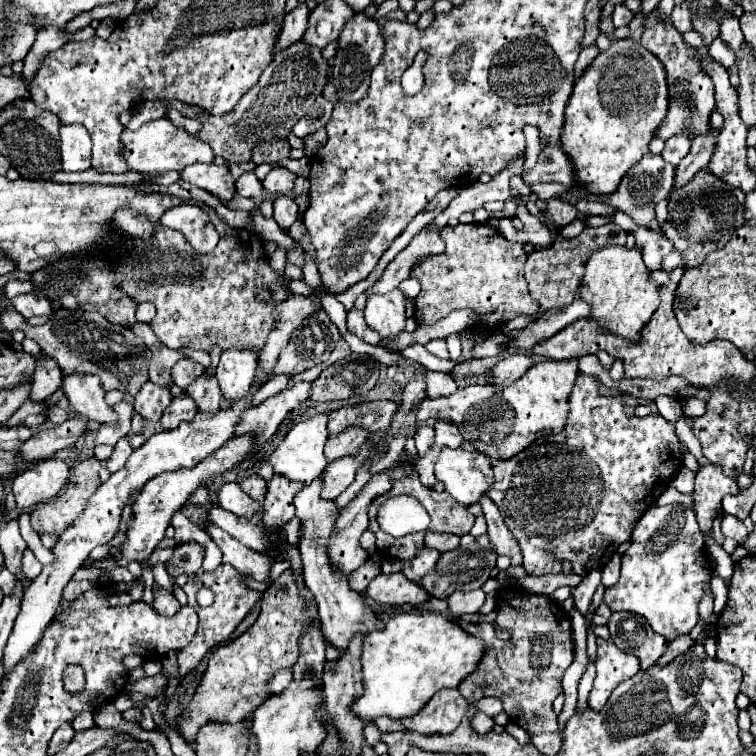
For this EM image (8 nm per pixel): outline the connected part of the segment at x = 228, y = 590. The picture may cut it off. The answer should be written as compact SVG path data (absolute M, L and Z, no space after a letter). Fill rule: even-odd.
M221 563L217 569L205 571L205 573L199 575L199 577L191 577L191 579L183 585L183 591L185 591L187 597L189 597L189 605L193 605L195 611L197 611L197 615L199 615L199 627L197 627L197 633L195 633L193 641L191 641L183 651L177 653L179 681L181 681L185 675L189 675L189 673L199 665L199 661L205 657L207 651L211 651L215 645L227 641L227 639L231 637L231 633L237 629L237 625L245 619L245 615L247 615L247 613L255 607L255 603L261 599L261 593L259 593L259 591L247 587L245 577L247 577L247 575L235 571L235 567ZM201 587L207 587L207 589L211 589L211 591L215 593L215 601L213 601L211 607L201 607L201 605L197 603L195 595L197 595L197 591L199 591Z

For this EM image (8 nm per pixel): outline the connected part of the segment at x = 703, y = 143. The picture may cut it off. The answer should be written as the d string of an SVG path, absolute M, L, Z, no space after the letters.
M709 127L709 131L703 135L699 133L695 139L693 139L693 147L689 151L689 155L677 165L677 175L675 175L675 187L679 187L681 183L689 181L699 169L707 167L713 151L715 151L715 145L717 145L717 137L719 137L719 131L715 127Z

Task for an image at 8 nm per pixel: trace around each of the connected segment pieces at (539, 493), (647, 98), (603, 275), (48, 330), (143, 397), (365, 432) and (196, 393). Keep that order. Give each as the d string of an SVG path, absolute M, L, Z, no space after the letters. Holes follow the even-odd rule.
M579 373L577 375L577 381L573 385L573 391L569 395L569 417L567 417L567 425L561 433L557 435L549 435L549 437L539 437L533 445L529 445L523 453L511 457L511 459L495 459L491 461L491 469L493 469L493 475L495 475L495 481L493 481L493 487L487 491L487 497L499 507L503 519L505 519L505 525L507 529L513 533L513 537L517 539L519 547L521 547L521 553L523 553L523 567L529 575L545 575L545 573L559 573L561 571L561 561L571 561L573 563L573 573L577 575L587 575L591 569L601 569L609 559L611 555L617 551L617 547L621 543L625 543L629 537L631 537L631 531L633 531L633 523L637 517L643 515L643 511L653 505L659 495L667 489L667 483L671 481L671 477L677 473L677 469L681 467L681 449L679 449L679 439L675 435L675 427L671 423L667 423L653 401L643 401L639 397L633 397L629 393L621 393L621 395L603 395L599 391L599 377L595 375L585 375L585 373ZM639 405L647 405L651 409L651 413L647 417L637 417L635 415L635 409Z
M631 37L617 39L607 51L601 51L585 69L585 73L575 81L573 93L565 107L561 149L567 151L571 161L575 161L575 171L579 175L577 181L585 181L591 193L613 193L623 175L649 151L649 141L655 137L655 131L667 115L665 105L669 109L667 73L663 63L651 55L651 51L635 43Z
M607 245L597 247L585 265L585 277L581 283L579 297L591 303L593 313L591 317L599 319L599 325L623 335L631 341L639 337L643 323L653 315L659 307L659 283L649 281L651 271L643 263L643 247L633 245Z
M11 309L7 311L7 315L3 315L1 323L5 325L7 331L21 329L27 337L35 339L39 347L59 363L63 375L73 375L73 373L99 375L101 387L111 387L111 389L123 387L125 395L131 383L139 383L139 379L149 379L147 369L151 355L143 339L137 337L131 329L109 323L99 313L85 313L85 311L79 313L79 311L59 309L45 325L31 327L15 309ZM139 371L143 371L143 375L139 375Z
M147 381L141 387L141 391L135 395L135 411L141 413L145 419L159 421L163 411L169 407L171 399L173 397L167 387L161 387L161 385Z
M349 425L345 427L341 433L331 435L327 439L325 445L325 457L327 461L335 461L341 459L343 455L351 455L351 451L355 451L355 447L359 447L359 443L363 443L369 437L369 429L361 427L361 425Z
M207 371L199 377L199 381L193 381L187 387L187 393L197 401L197 407L203 411L217 411L223 399L217 375L215 373L207 375Z

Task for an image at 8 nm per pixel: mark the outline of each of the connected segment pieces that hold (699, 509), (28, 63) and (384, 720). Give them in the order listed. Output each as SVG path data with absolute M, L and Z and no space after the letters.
M705 463L699 467L695 477L695 513L701 531L709 531L713 519L717 517L717 511L721 509L721 499L725 495L737 495L737 479L727 477L723 473L721 465Z
M55 26L43 27L39 33L37 33L37 39L31 47L31 51L27 53L27 57L23 59L25 67L23 67L23 73L27 75L27 81L31 81L31 77L35 75L35 71L39 69L39 63L41 59L49 53L49 51L55 51L59 49L61 45L65 45L67 41L85 41L89 37L95 35L95 29L91 27L83 27L75 33L67 33L61 28Z
M381 717L379 721L375 721L375 725L383 731L383 733L391 733L391 731L405 731L405 727L401 725L401 721L389 719L389 717Z

